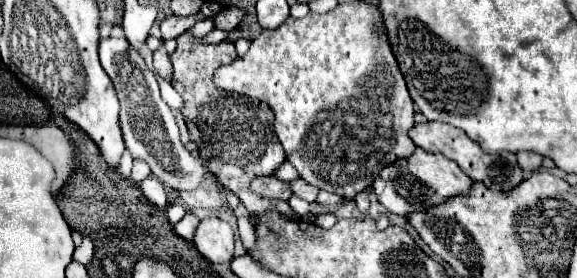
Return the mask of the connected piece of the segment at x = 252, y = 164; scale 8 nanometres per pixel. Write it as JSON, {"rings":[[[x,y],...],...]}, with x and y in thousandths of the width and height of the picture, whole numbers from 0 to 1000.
{"rings":[[[314,122],[307,180],[296,194],[300,309],[321,360],[317,417],[328,489],[331,504],[341,496],[345,554],[359,604],[373,626],[386,676],[414,705],[435,770],[452,770],[466,748],[466,712],[438,698],[435,655],[445,633],[473,626],[497,568],[473,475],[473,403],[459,367],[373,317],[366,288],[369,259],[386,230],[400,230],[407,201],[407,165],[400,151],[352,165],[331,122]]]}

